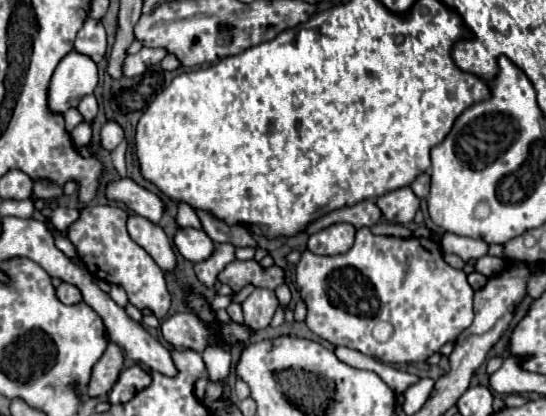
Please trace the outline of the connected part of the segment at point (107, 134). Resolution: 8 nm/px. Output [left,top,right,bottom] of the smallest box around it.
[101,121,123,151]

